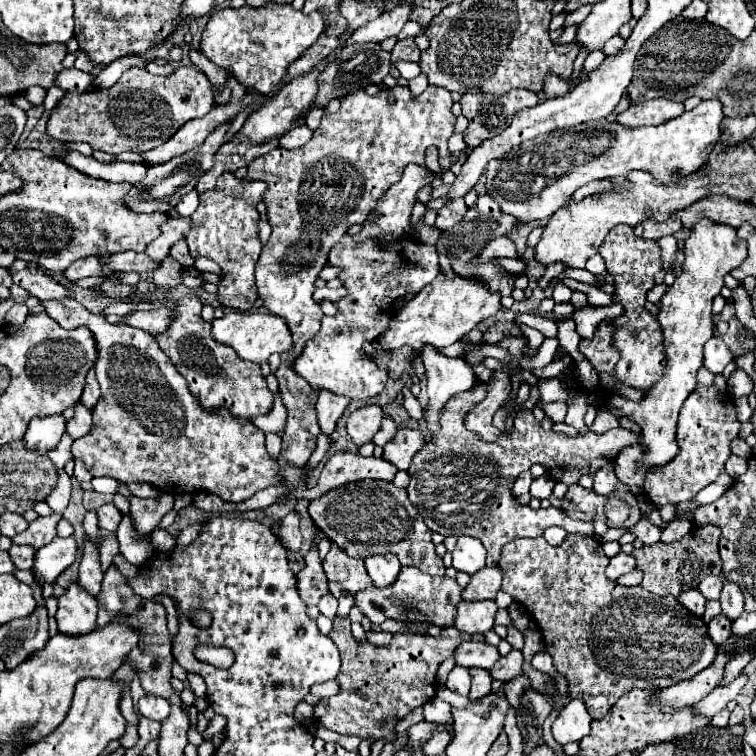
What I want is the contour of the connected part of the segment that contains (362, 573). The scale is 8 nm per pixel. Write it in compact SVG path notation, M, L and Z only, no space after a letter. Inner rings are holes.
M336 544L330 548L330 554L324 558L322 564L324 564L324 572L328 574L328 580L330 580L330 593L337 598L339 603L338 616L342 618L354 606L352 596L358 590L372 586L370 576L364 568L364 560L350 558Z

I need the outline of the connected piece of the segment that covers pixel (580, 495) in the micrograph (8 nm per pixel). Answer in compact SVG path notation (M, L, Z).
M572 484L566 492L566 496L562 498L562 510L574 520L604 520L604 522L608 522L608 518L604 516L606 500L608 500L606 496L592 494L590 490L584 490L580 484Z

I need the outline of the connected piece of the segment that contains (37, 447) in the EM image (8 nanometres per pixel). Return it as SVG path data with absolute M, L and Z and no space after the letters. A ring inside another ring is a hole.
M44 416L44 418L32 418L30 426L24 434L26 450L36 452L40 456L46 456L50 450L54 450L66 430L64 416Z

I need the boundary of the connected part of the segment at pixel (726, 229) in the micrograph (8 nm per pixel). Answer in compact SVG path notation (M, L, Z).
M702 218L698 226L690 230L690 238L684 242L684 264L680 268L680 276L676 276L674 284L660 300L658 322L664 330L664 348L668 356L668 364L664 370L664 378L656 382L650 394L640 402L630 402L624 398L612 396L608 410L614 416L628 416L642 428L642 442L648 444L648 454L644 454L642 462L648 466L668 464L678 454L676 444L676 422L678 412L690 392L696 388L696 372L702 366L702 348L704 342L712 338L712 298L720 294L724 286L724 276L742 264L746 258L746 242L738 238L736 230L730 226L718 226L718 222L710 222Z

